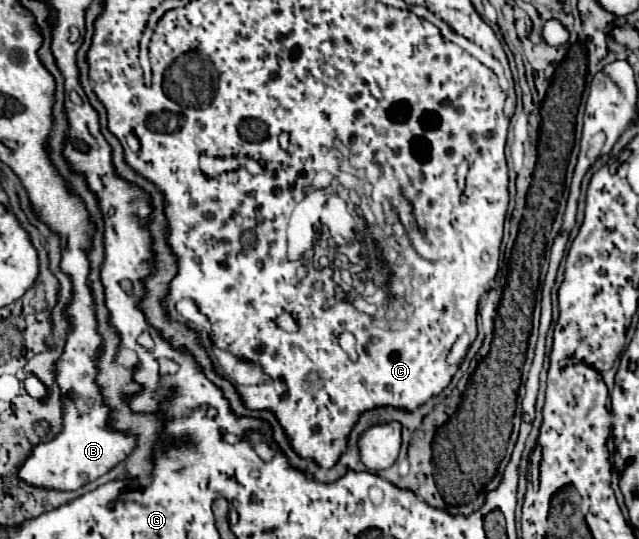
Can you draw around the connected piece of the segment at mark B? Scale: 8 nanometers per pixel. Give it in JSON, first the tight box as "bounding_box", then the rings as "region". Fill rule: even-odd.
{"bounding_box":[17,388,135,490],"region":[[[83,388],[83,396],[75,400],[75,408],[81,416],[71,416],[71,428],[77,432],[73,436],[73,446],[59,446],[59,444],[35,444],[31,446],[29,456],[25,458],[23,466],[17,472],[17,478],[33,488],[45,488],[45,490],[79,490],[87,482],[97,480],[105,472],[109,472],[115,464],[123,462],[125,456],[135,448],[135,438],[123,436],[121,432],[107,430],[107,408],[103,408],[101,396],[97,388]],[[89,420],[89,428],[87,428]]]}

